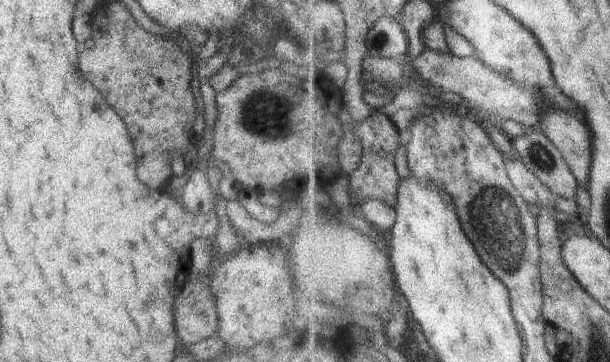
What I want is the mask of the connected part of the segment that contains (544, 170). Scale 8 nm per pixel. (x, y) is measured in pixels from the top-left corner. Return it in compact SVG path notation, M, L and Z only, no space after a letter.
M526 130L523 136L513 140L513 150L557 197L577 199L580 181L568 158L543 130Z

